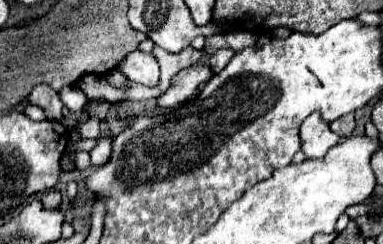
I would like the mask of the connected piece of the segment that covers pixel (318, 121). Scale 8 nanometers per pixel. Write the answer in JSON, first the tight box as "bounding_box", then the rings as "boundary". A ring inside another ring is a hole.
{"bounding_box":[300,113,340,159],"boundary":[[[312,113],[302,125],[300,125],[300,139],[302,139],[302,153],[306,159],[322,159],[330,147],[334,147],[340,137],[330,131],[326,121]]]}

